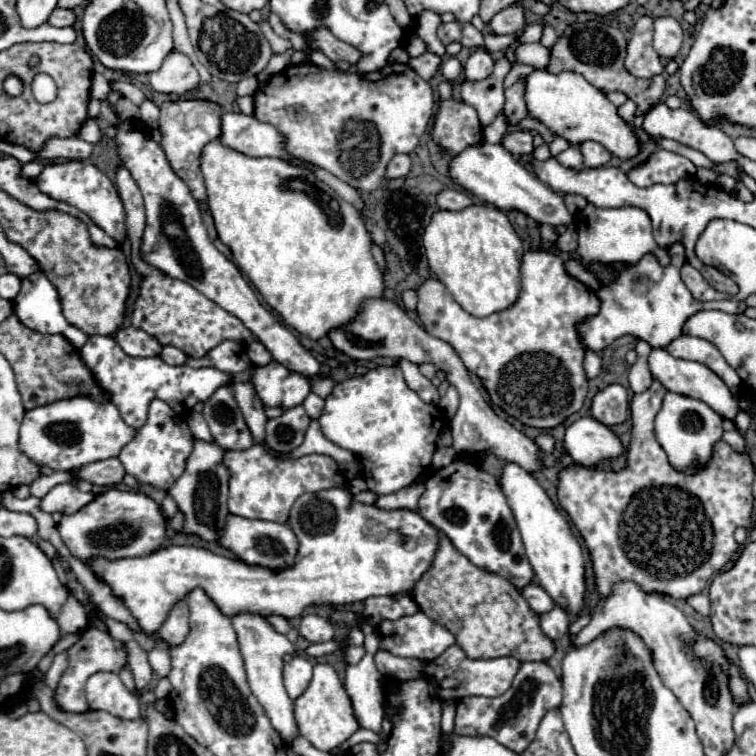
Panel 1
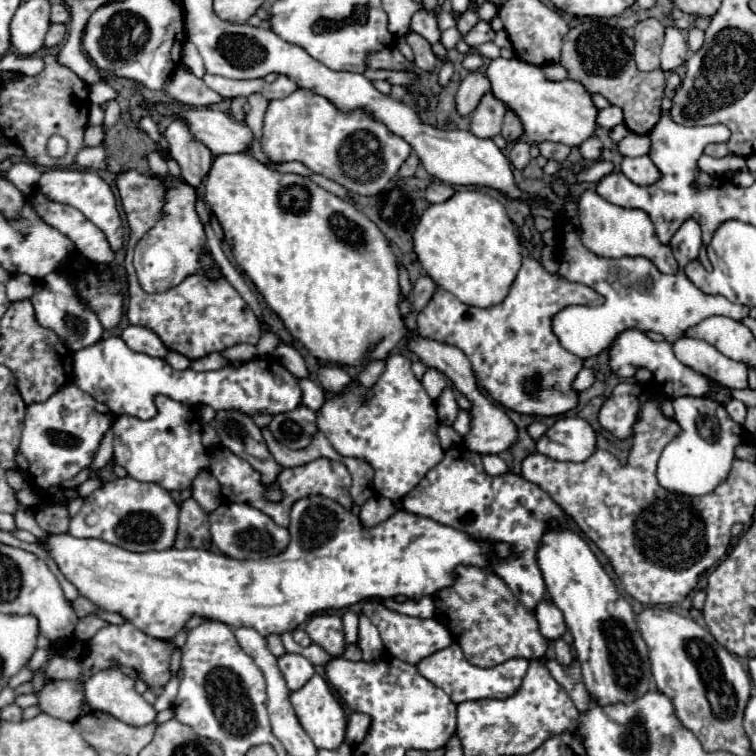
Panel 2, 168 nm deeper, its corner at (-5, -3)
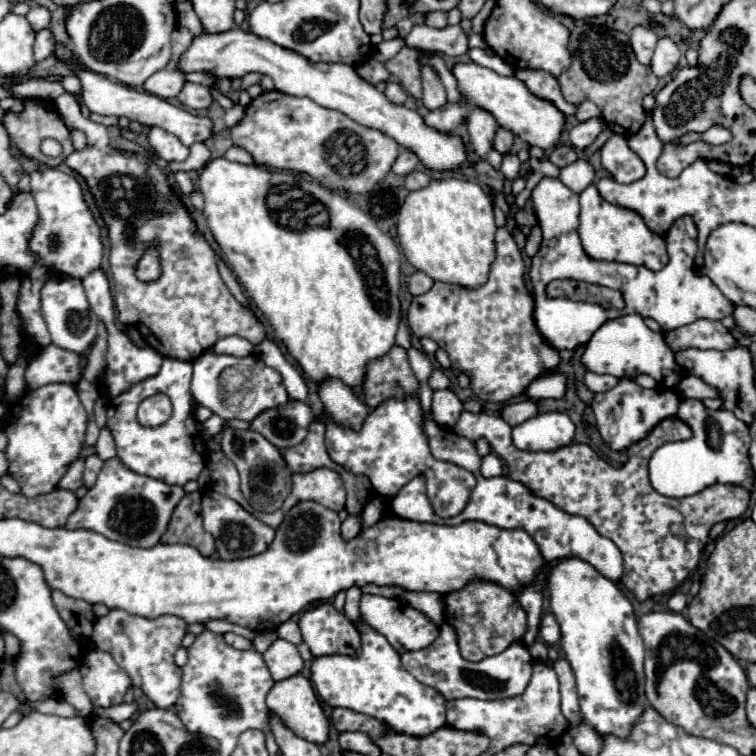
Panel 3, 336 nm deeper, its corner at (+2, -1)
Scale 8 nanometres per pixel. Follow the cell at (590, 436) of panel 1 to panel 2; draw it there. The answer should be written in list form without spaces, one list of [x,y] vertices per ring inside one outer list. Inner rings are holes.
[[[579,416],[559,418],[537,442],[537,452],[553,460],[583,462],[595,452],[595,432]]]

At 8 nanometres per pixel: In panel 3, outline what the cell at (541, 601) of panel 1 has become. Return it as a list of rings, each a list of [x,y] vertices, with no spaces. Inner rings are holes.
[[[544,614],[540,620],[540,636],[548,644],[556,644],[560,640],[560,626],[552,614]]]

